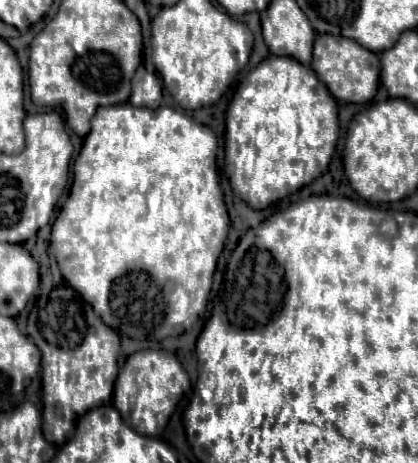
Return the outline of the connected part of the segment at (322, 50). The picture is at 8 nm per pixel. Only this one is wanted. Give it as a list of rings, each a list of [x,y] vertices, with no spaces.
[[[318,35],[314,41],[312,69],[318,73],[320,81],[326,83],[328,91],[342,103],[366,103],[376,95],[380,61],[374,53],[370,53],[368,49],[362,49],[362,45],[358,45],[352,39]]]

